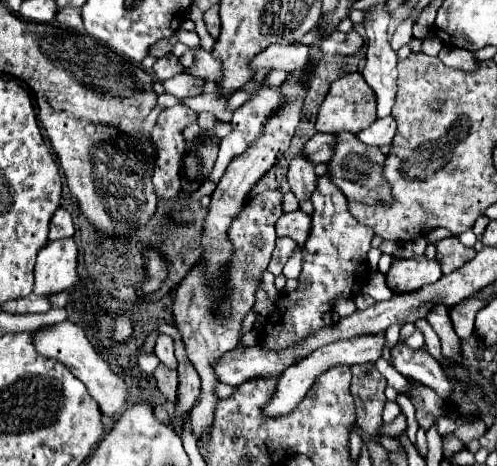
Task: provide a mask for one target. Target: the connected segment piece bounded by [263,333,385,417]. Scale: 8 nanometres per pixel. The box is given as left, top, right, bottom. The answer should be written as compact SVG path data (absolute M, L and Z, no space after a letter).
M377 333L377 335L363 335L363 337L355 337L355 339L347 339L347 341L337 341L325 347L319 347L317 351L313 351L311 355L307 355L305 359L301 359L299 363L295 363L293 367L285 369L275 385L273 397L271 401L263 407L263 417L281 417L291 413L297 403L301 403L301 399L311 391L311 385L317 381L317 375L323 375L325 371L329 371L329 367L337 367L337 365L355 365L355 363L375 363L381 357L385 345L385 335Z

